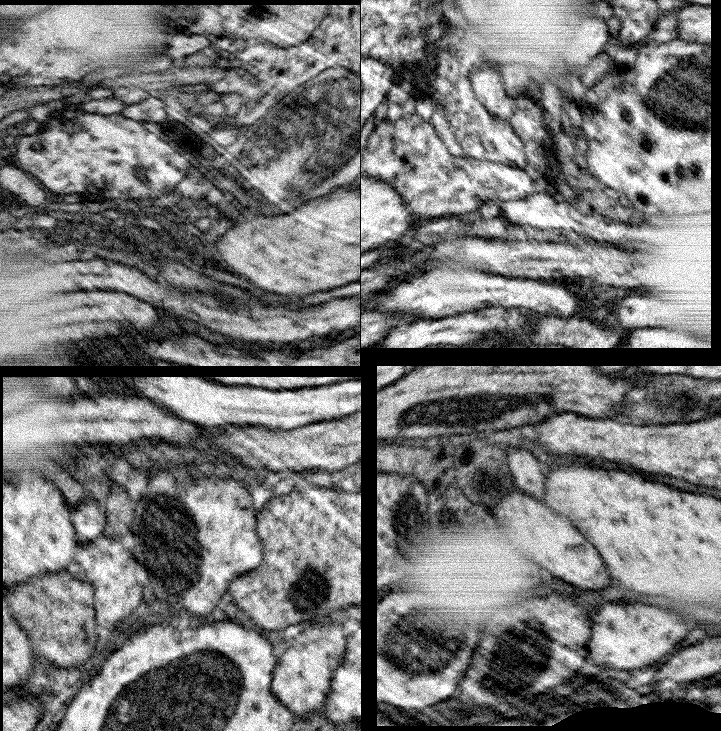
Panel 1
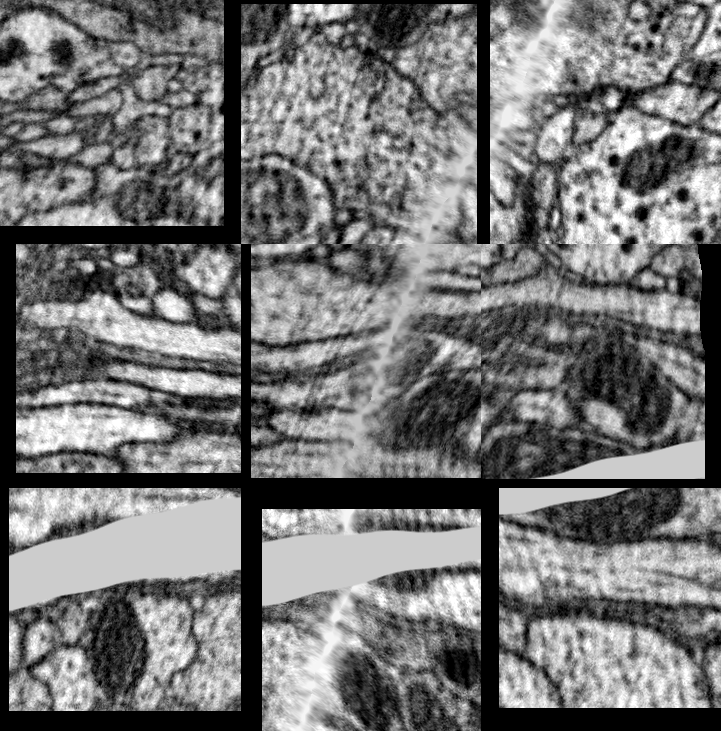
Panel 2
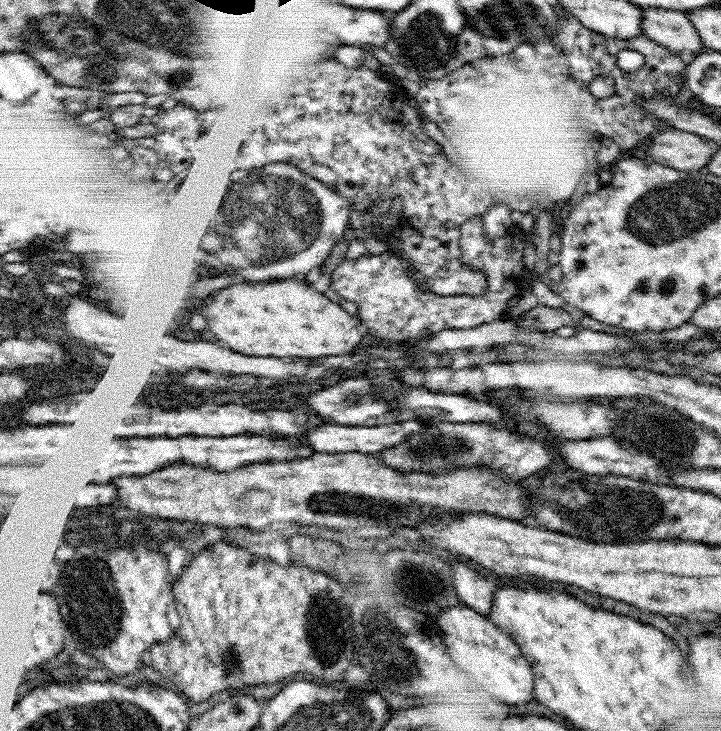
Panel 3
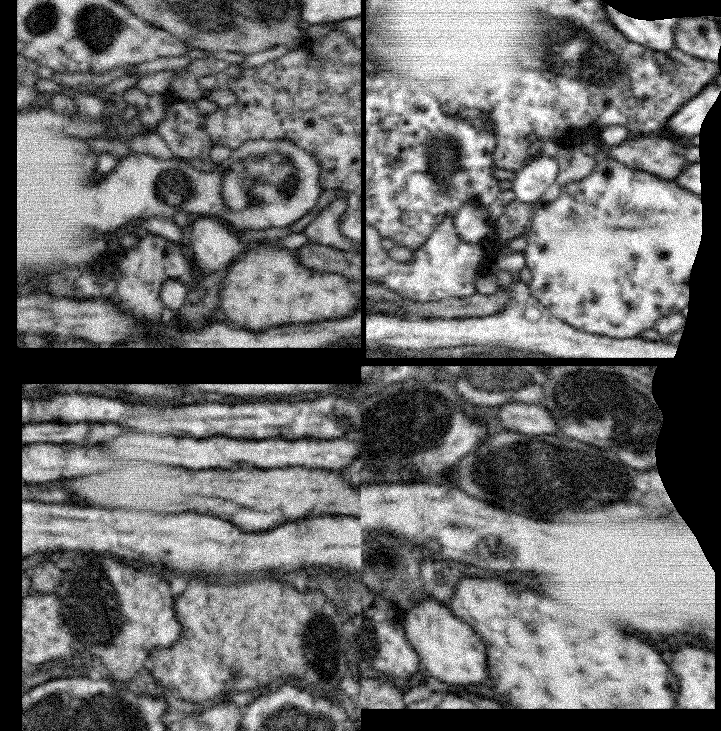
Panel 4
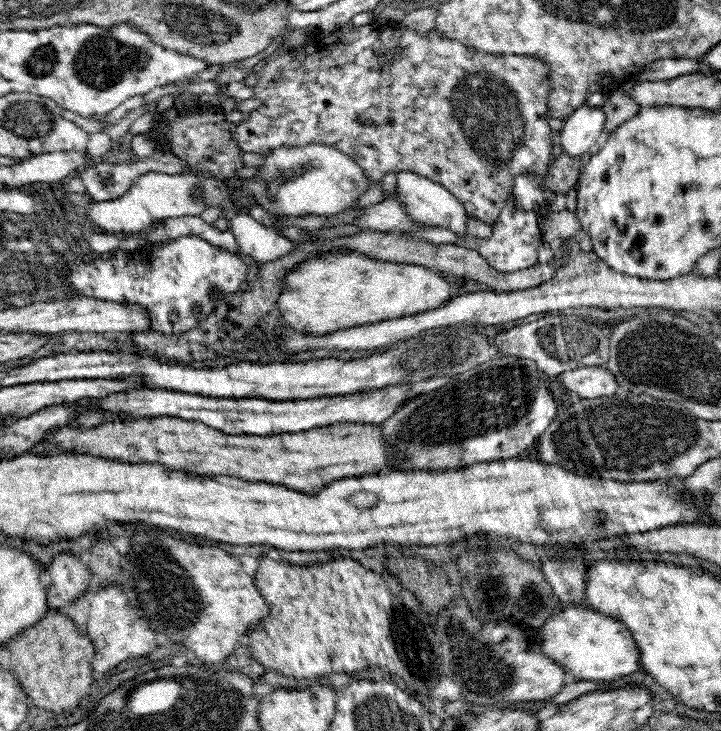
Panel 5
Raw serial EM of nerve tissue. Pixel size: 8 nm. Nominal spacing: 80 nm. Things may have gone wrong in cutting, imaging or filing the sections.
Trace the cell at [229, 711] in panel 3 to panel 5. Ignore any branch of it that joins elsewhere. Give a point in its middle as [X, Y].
[296, 720]

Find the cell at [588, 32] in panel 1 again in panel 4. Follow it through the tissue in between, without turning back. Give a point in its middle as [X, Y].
[531, 181]

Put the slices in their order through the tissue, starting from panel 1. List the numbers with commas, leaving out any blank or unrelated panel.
1, 3, 2, 4, 5

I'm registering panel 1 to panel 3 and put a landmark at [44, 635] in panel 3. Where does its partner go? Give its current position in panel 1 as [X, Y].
[125, 592]

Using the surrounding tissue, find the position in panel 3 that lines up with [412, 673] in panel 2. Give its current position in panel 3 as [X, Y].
[368, 599]

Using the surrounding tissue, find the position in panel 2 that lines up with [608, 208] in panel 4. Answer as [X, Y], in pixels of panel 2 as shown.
[625, 157]

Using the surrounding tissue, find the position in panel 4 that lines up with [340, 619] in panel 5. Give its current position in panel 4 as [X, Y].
[251, 641]

